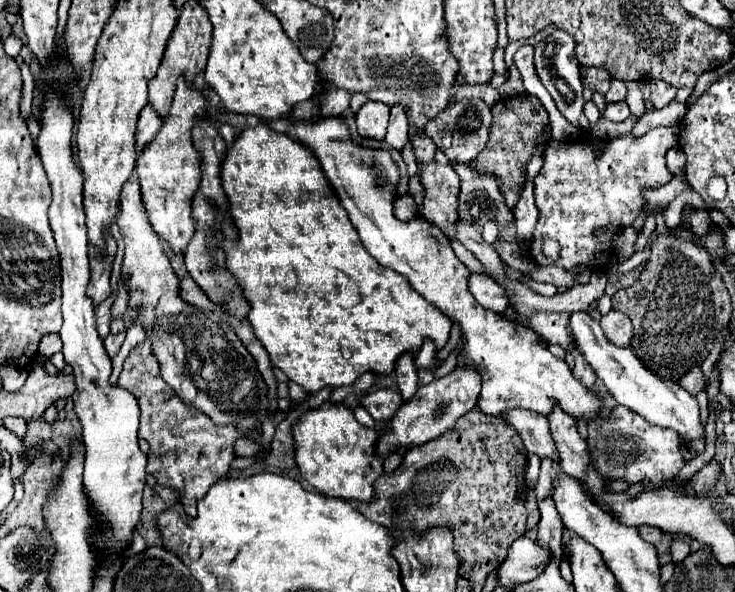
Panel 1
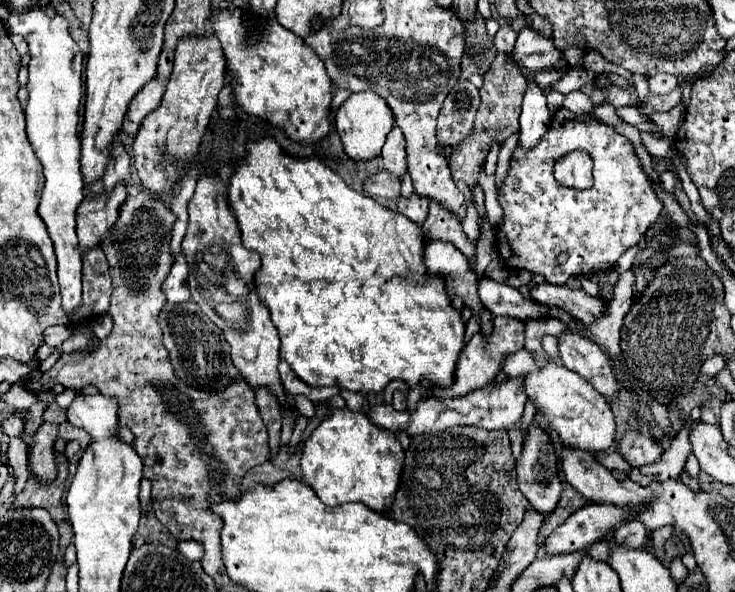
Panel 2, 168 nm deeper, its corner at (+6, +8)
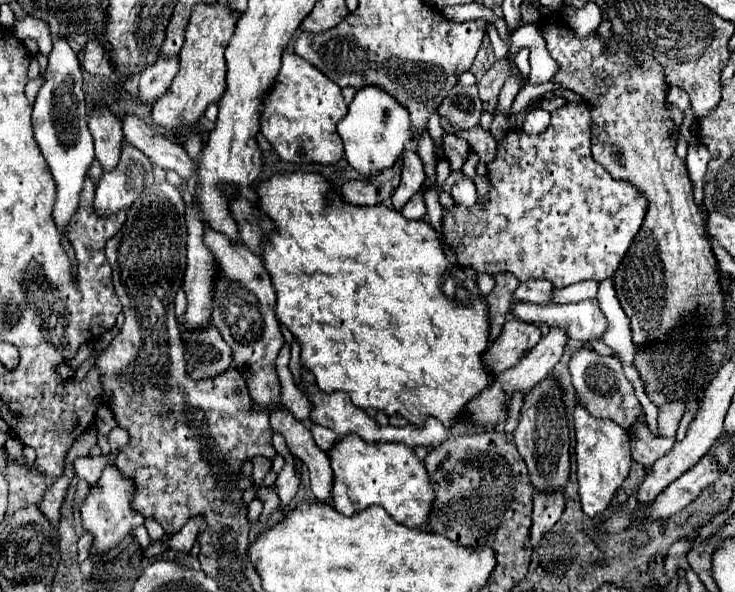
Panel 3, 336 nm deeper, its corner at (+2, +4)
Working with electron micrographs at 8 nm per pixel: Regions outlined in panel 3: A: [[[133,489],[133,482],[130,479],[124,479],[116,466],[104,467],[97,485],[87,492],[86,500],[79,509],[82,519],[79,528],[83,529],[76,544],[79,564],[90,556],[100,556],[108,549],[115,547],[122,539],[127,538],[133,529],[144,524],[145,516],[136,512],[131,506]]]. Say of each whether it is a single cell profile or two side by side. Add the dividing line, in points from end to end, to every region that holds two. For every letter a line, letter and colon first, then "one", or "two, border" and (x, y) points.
A: two, border (83, 531), (88, 531), (92, 535), (93, 541), (89, 551), (91, 555)

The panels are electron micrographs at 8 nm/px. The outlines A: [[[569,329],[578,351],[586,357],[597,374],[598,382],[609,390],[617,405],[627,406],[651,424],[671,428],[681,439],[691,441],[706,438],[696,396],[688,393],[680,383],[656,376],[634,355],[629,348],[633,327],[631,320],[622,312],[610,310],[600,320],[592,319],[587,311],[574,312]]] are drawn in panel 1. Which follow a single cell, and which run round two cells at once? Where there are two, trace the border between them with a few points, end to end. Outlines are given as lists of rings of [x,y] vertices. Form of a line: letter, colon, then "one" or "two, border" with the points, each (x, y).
A: two, border (597, 320), (602, 334), (609, 341), (615, 346), (628, 347)

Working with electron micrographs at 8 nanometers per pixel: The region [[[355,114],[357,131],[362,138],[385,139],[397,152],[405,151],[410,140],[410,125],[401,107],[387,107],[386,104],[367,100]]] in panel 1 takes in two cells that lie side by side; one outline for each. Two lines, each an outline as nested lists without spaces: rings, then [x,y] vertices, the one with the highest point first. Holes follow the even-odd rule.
[[[367,100],[358,112],[355,112],[358,134],[362,138],[384,140],[387,134],[390,113],[391,107],[387,107],[386,104]]]
[[[391,107],[385,141],[397,152],[403,153],[410,140],[409,127],[403,109],[401,107]]]

